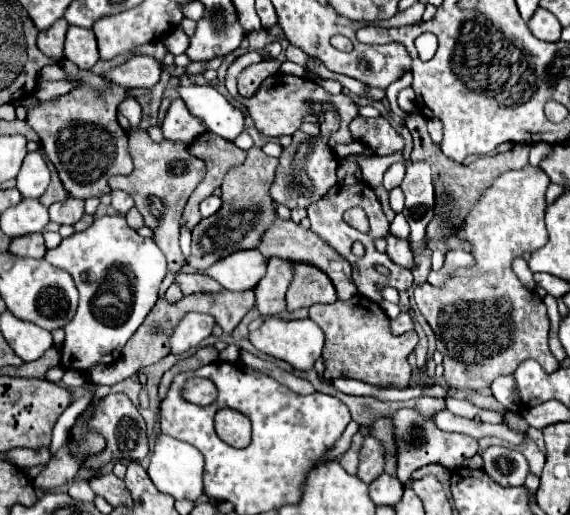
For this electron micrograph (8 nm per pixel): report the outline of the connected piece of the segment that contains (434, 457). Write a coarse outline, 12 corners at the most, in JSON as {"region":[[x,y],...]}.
{"region":[[418,412],[394,414],[398,478],[426,464],[460,468],[478,440]]}

